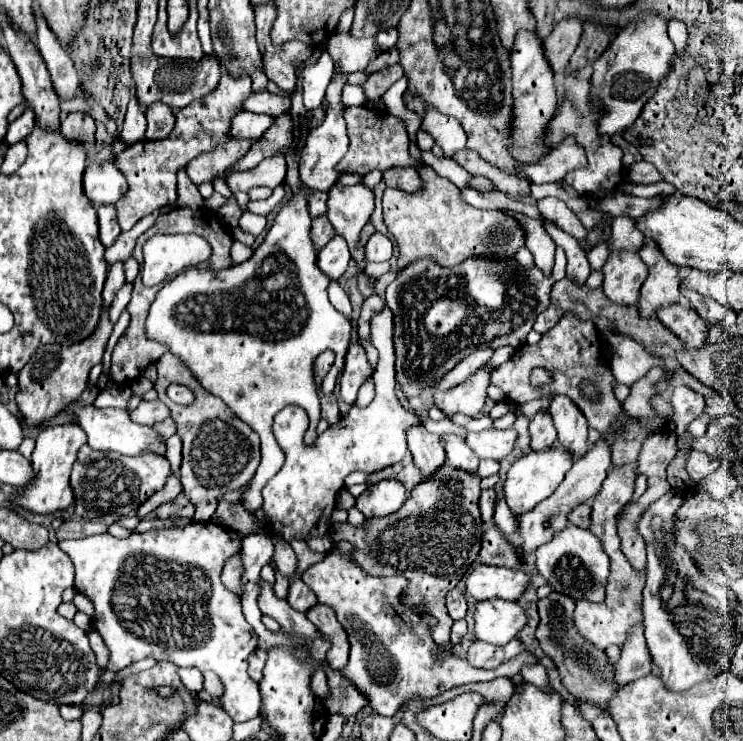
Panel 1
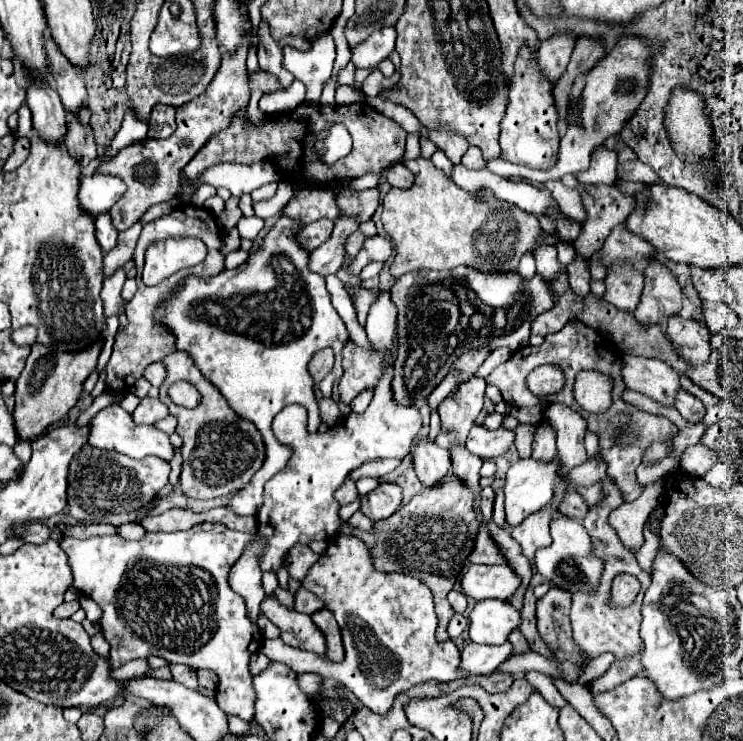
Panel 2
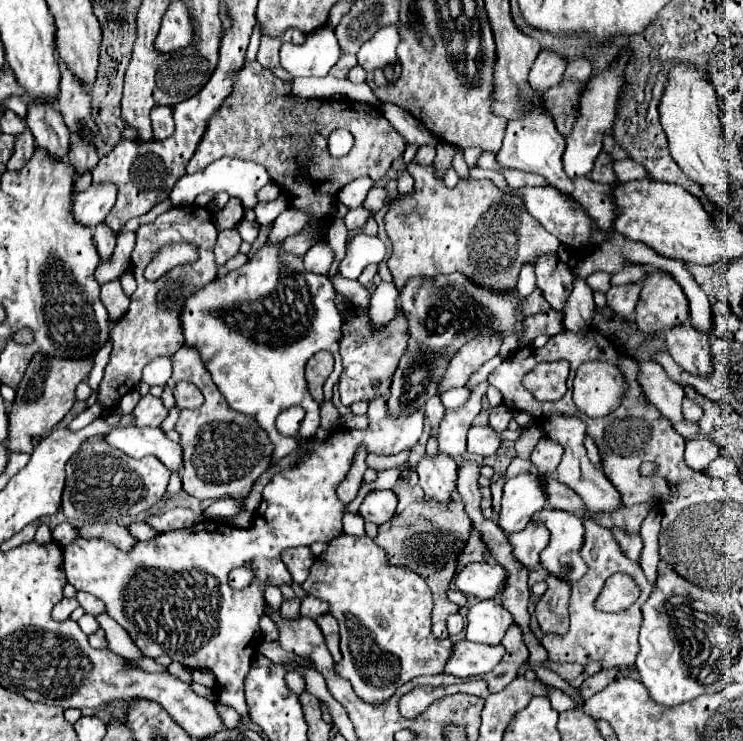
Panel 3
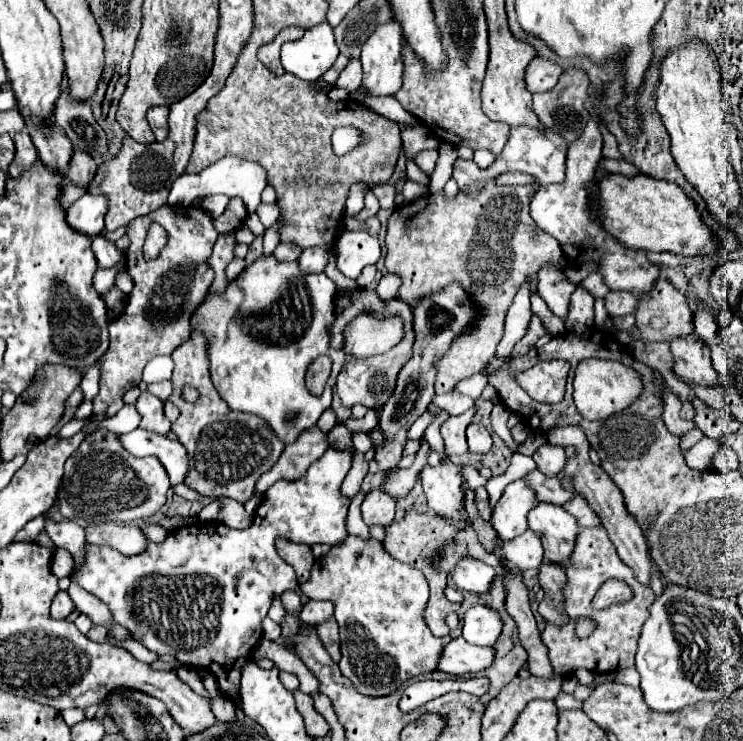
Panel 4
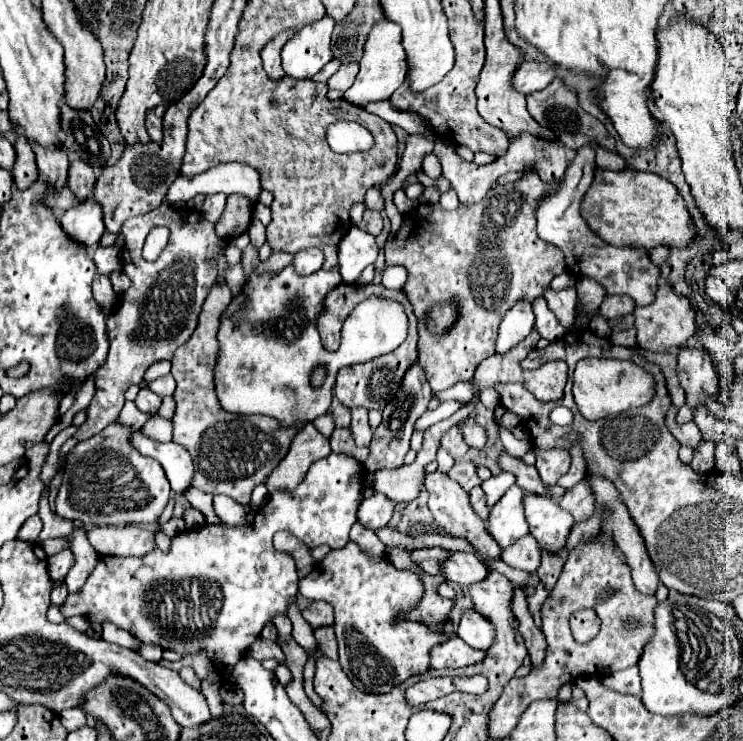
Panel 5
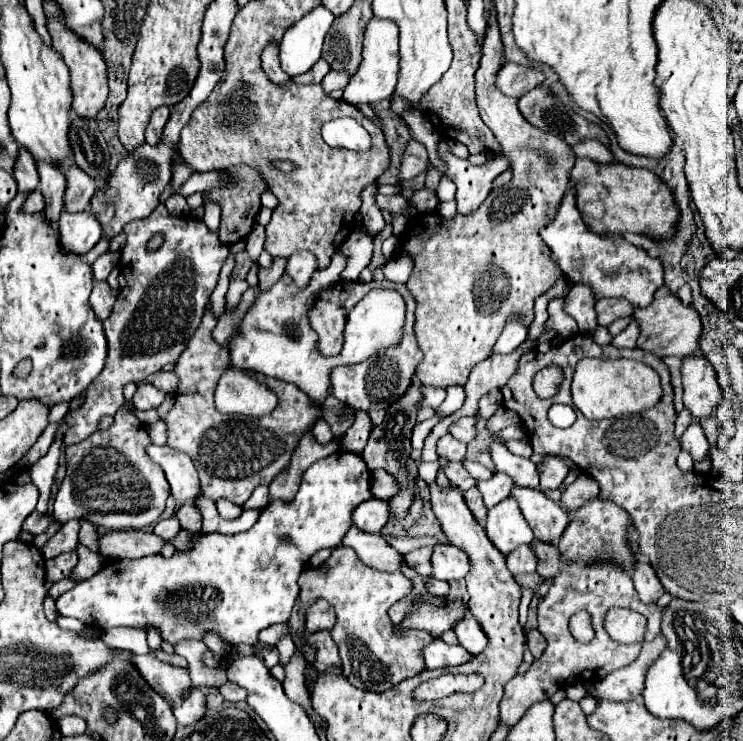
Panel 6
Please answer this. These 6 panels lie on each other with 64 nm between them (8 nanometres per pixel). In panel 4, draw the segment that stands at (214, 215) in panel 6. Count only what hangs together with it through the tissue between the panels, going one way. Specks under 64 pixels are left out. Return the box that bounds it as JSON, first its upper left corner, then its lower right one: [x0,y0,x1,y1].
[202,194,228,218]

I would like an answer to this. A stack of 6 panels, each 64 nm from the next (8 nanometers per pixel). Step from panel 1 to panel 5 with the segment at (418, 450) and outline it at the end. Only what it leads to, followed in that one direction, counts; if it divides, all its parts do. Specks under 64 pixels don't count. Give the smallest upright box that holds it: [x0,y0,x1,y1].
[424,472,500,558]

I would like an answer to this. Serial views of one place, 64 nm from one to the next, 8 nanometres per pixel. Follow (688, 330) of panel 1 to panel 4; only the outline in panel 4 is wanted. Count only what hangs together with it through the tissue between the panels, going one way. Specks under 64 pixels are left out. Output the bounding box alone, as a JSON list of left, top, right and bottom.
[670,336,718,386]

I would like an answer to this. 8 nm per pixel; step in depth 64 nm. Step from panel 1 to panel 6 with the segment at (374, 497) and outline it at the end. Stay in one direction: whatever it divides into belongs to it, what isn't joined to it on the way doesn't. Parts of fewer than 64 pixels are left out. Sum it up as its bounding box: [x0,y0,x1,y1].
[352,498,390,532]

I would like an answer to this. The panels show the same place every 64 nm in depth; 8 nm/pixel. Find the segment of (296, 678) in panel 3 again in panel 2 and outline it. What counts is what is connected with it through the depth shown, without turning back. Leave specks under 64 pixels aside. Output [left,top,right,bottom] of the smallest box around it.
[298,674,322,696]

